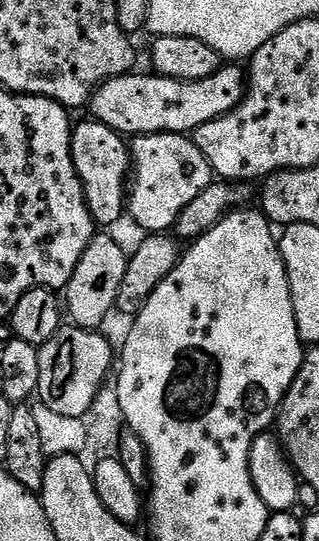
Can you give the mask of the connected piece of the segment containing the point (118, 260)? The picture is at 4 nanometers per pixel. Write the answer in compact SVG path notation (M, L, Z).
M94 233L91 244L87 244L79 264L75 264L75 272L63 291L63 306L67 311L68 321L81 330L102 329L101 325L108 320L109 313L114 313L119 284L123 284L123 272L127 272L127 250L109 234L112 233Z

